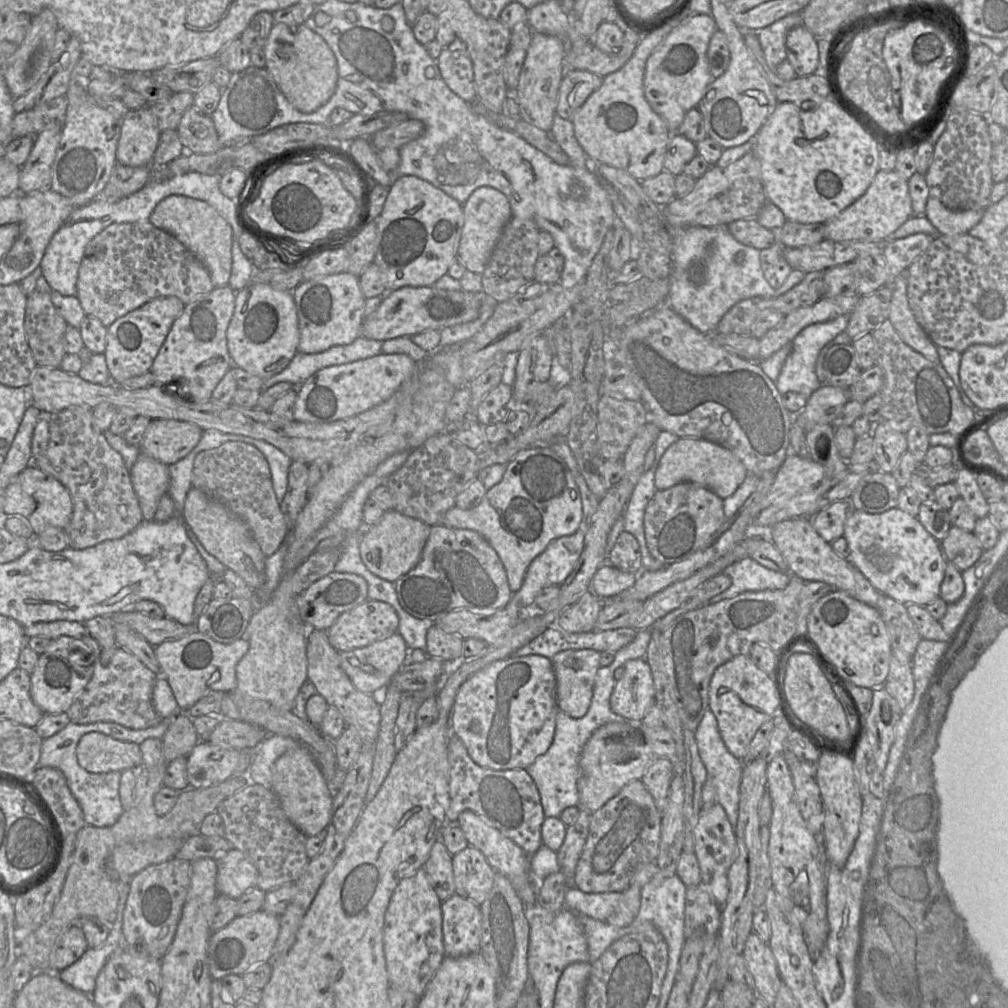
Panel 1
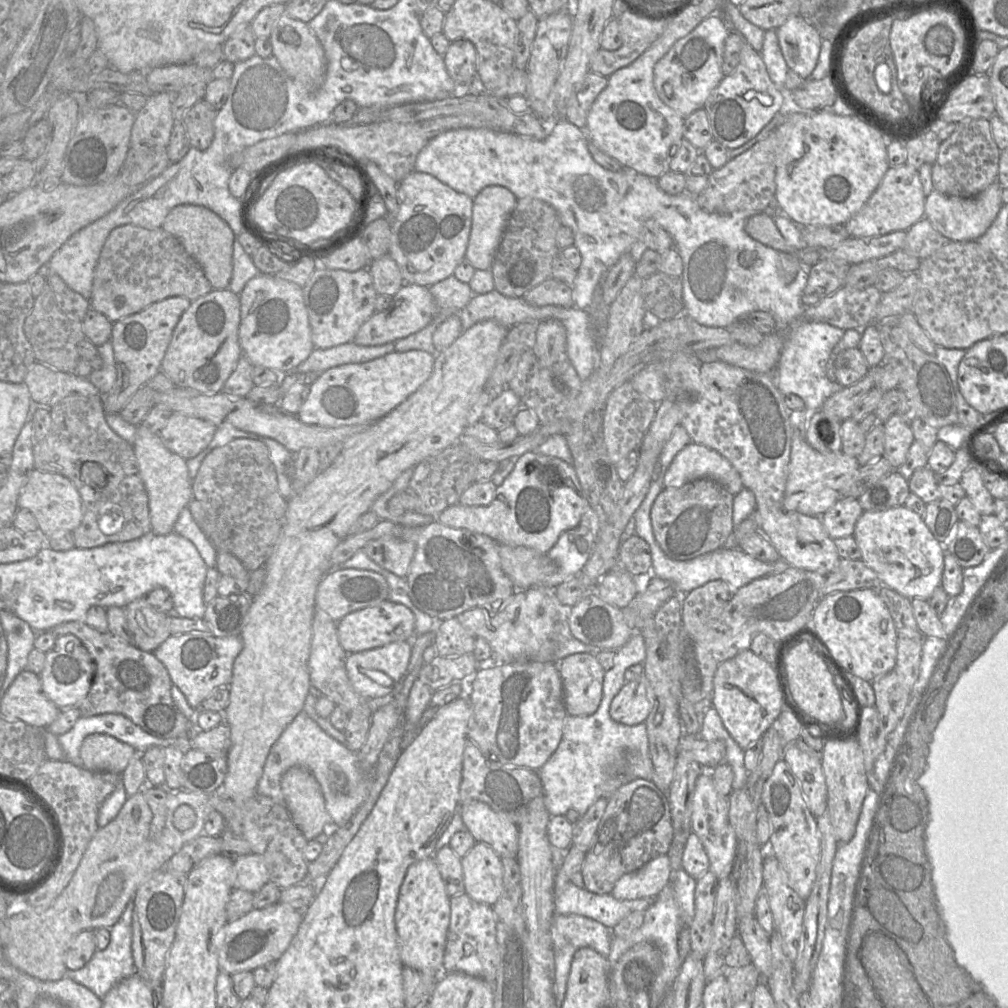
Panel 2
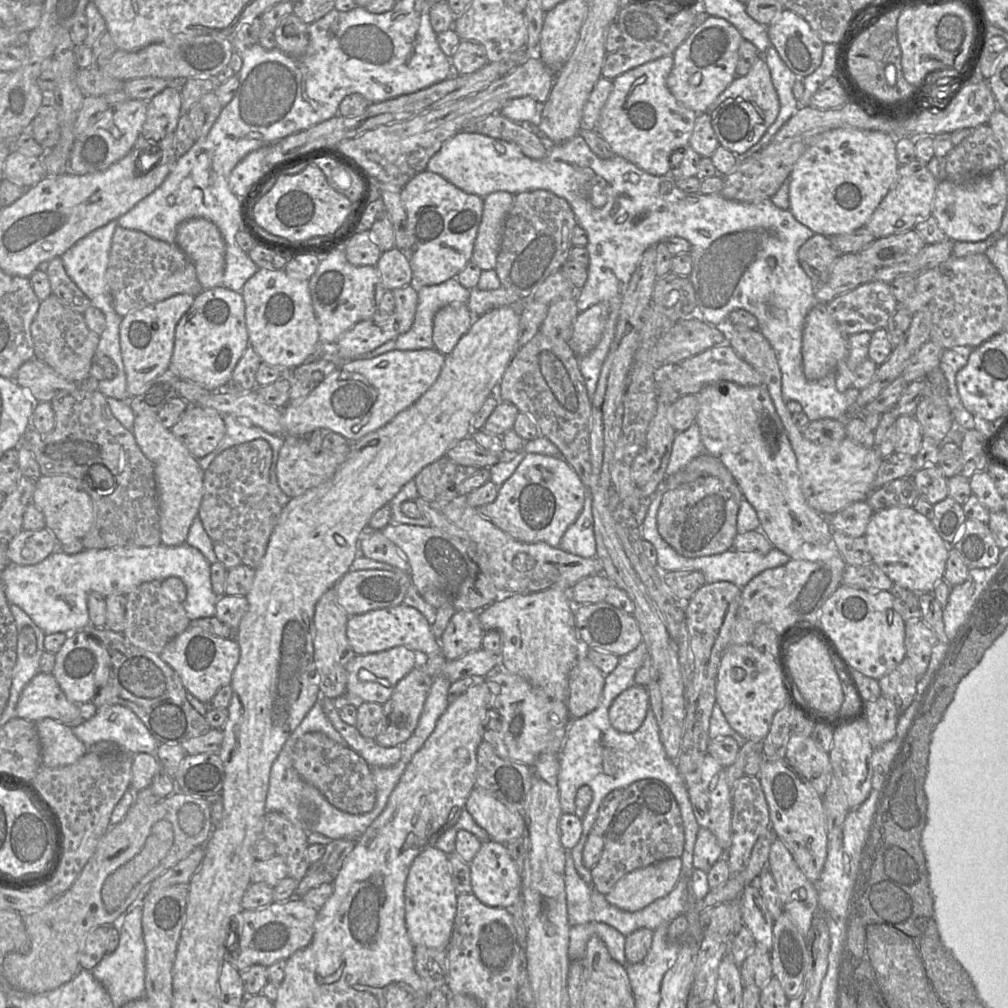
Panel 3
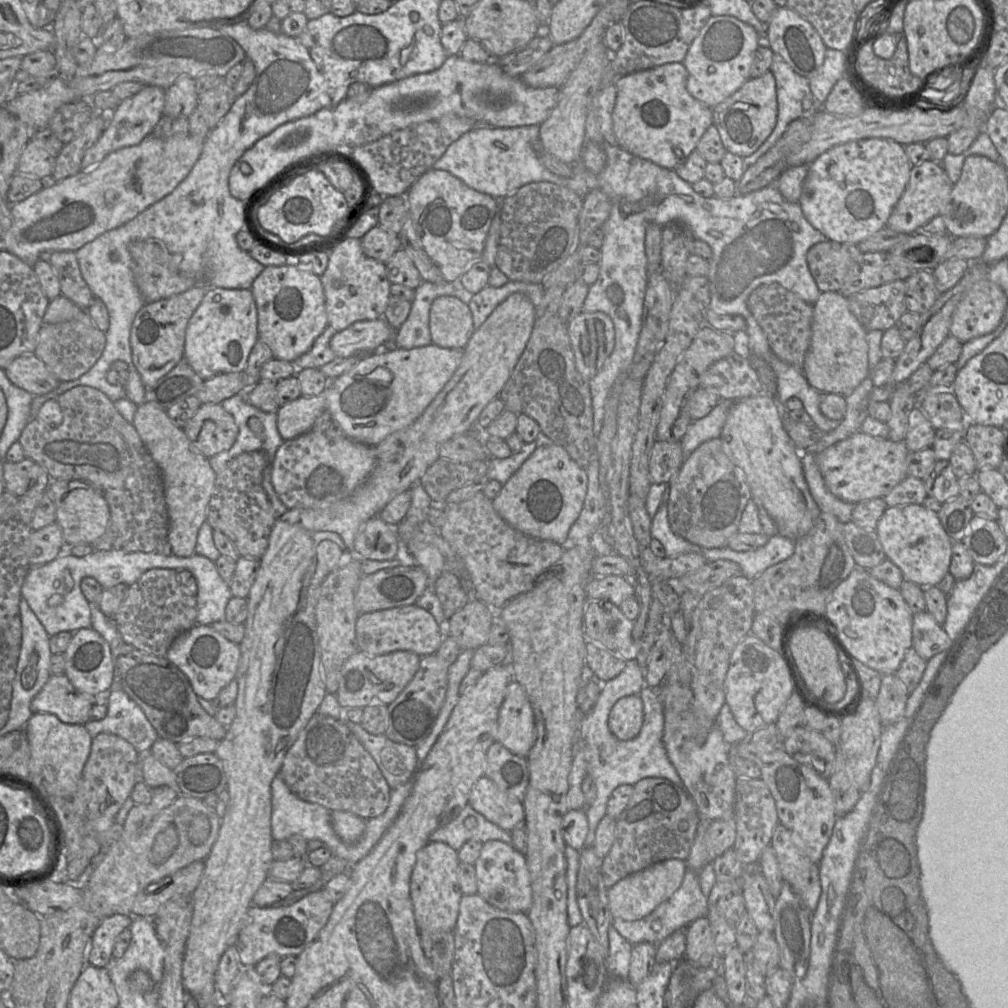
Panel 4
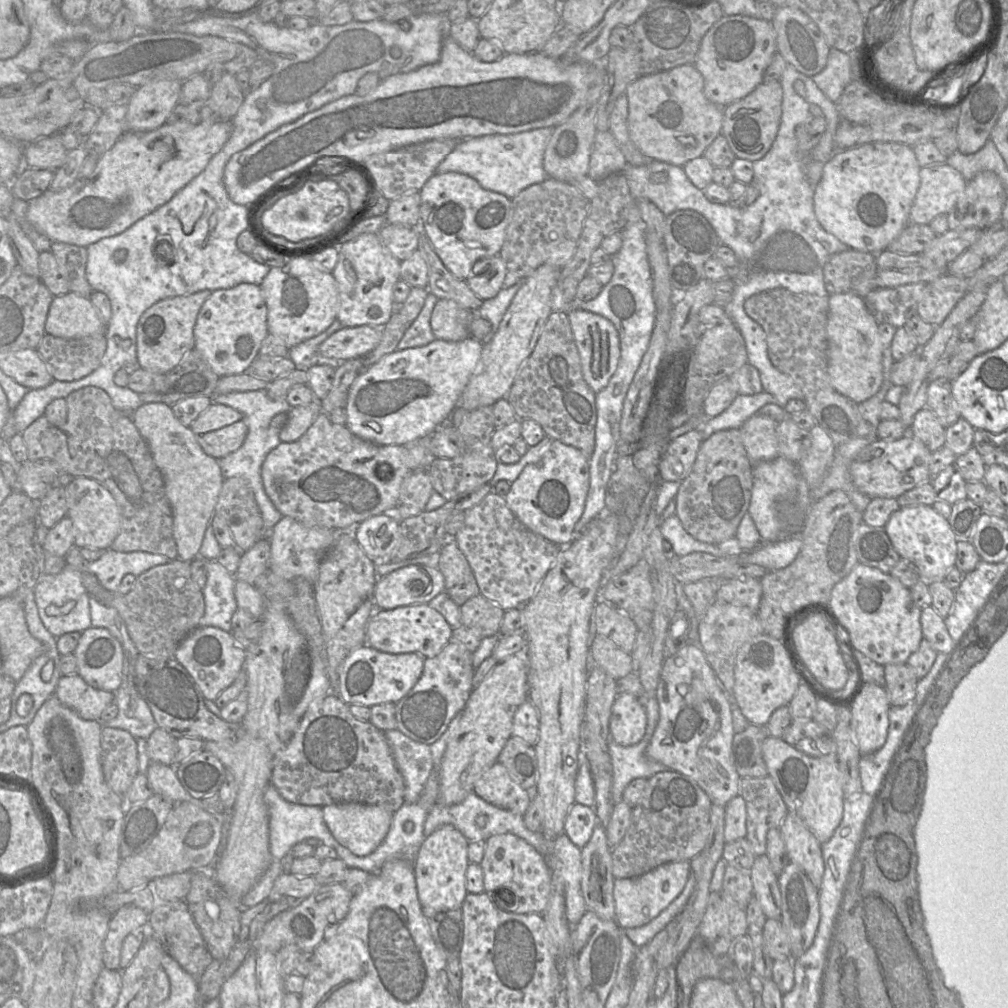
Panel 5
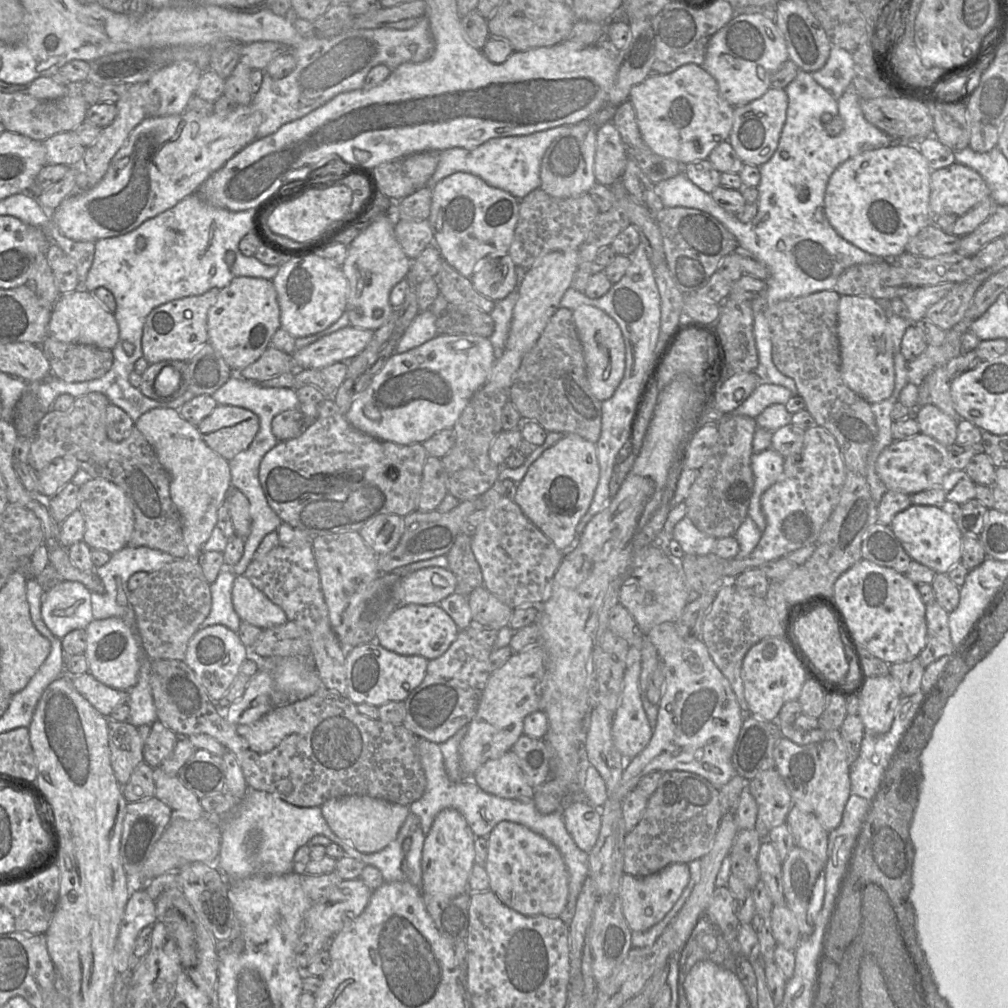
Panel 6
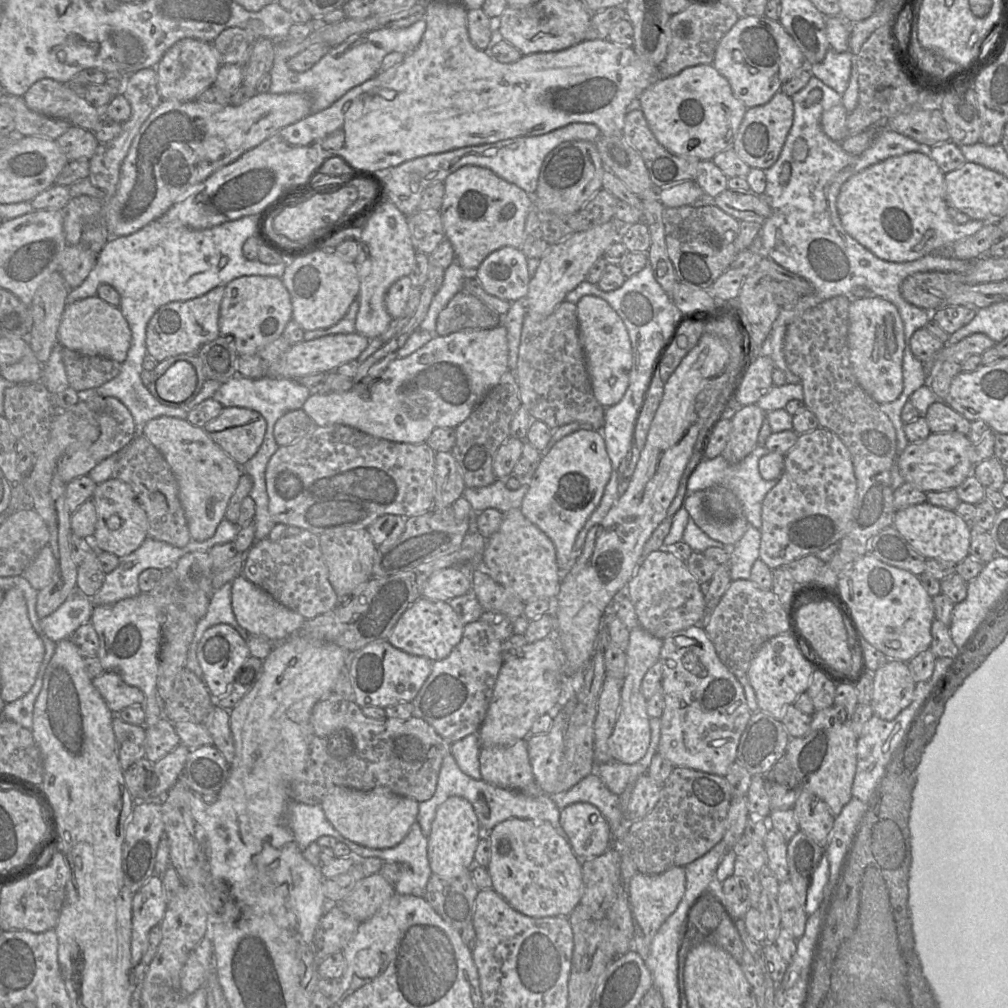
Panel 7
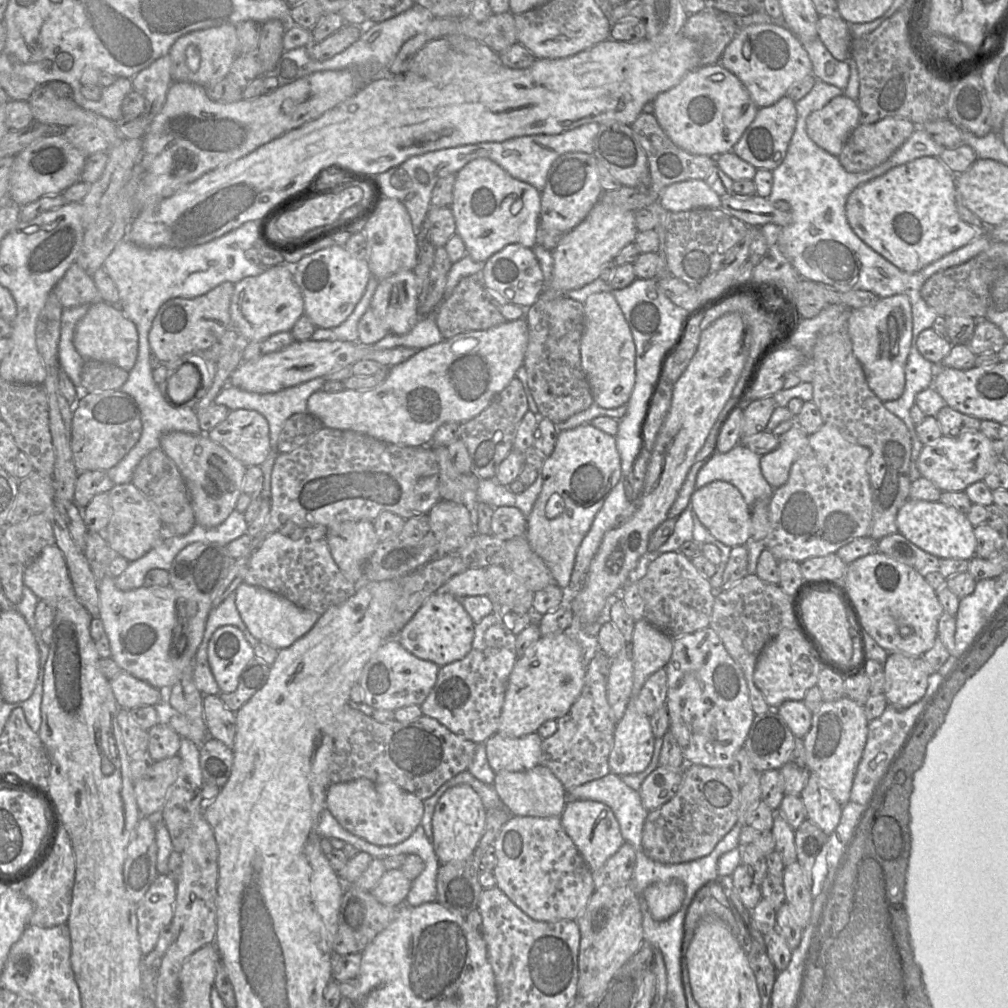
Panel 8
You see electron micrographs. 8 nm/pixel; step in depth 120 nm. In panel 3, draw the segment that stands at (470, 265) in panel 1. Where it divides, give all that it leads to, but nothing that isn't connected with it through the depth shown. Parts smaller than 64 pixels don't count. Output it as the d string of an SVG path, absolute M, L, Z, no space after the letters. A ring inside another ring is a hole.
M497 191L484 198L482 219L474 244L472 261L483 271L495 270L504 223L513 205L514 195Z

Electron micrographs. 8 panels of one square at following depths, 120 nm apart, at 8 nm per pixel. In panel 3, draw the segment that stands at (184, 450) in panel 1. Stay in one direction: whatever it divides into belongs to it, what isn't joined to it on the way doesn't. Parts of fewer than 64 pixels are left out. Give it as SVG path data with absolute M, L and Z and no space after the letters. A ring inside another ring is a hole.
M190 405L170 431L199 460L218 446L226 433L226 426L216 410Z

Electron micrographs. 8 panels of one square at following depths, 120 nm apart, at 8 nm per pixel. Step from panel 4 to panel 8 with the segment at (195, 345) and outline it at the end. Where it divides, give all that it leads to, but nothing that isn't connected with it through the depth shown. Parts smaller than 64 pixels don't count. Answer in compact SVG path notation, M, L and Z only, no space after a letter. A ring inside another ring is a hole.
M275 265L234 284L230 303L231 327L242 339L261 341L279 332L290 331L305 314L303 295L294 280L292 268L294 265Z

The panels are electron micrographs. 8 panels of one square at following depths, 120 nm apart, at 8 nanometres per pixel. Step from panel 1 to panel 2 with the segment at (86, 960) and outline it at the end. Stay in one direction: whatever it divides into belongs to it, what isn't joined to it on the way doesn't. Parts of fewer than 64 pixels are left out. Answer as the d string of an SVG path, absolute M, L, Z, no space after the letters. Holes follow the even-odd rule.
M133 897L129 900L119 920L110 928L110 941L103 950L96 950L91 959L78 970L69 970L66 974L75 982L87 987L99 998L120 981L136 974L132 956L132 914L134 909Z

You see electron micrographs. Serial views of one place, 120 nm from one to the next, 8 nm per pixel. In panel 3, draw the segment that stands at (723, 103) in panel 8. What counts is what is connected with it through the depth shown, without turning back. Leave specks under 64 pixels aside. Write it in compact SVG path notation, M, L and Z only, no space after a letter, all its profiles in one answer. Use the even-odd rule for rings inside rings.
M673 55L649 61L630 69L613 79L613 89L601 110L599 135L607 142L615 155L621 156L641 170L654 175L670 174L671 158L679 148L689 145L697 113L675 99L666 84L666 79L673 68Z

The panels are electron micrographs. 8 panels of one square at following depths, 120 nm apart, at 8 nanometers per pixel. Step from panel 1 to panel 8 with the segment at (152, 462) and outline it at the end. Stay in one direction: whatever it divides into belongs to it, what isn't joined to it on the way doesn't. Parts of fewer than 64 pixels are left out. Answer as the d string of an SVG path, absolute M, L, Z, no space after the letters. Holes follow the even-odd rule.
M168 432L162 435L160 448L175 462L185 480L195 523L213 528L225 521L236 508L247 467L205 433Z

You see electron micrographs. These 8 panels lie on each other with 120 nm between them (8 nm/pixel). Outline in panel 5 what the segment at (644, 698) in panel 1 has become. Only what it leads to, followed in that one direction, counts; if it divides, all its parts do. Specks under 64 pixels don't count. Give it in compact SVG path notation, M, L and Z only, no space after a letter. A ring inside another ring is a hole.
M630 693L618 694L610 716L610 739L620 746L633 746L645 735L647 715L640 700Z

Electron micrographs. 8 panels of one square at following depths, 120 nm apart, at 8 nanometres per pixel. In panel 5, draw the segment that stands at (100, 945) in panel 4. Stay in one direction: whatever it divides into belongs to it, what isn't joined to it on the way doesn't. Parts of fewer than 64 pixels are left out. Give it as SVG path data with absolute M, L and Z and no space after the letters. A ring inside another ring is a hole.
M136 906L123 907L111 915L103 943L103 965L120 969L120 953L124 938L133 930L147 928L149 914Z

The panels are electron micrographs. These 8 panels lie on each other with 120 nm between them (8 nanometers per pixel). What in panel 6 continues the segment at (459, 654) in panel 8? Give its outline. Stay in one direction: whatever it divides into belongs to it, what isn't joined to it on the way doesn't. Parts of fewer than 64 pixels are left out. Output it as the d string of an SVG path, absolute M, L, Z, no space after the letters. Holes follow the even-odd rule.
M400 605L378 627L375 641L401 655L419 655L427 660L442 656L455 641L459 629L453 619L438 605Z

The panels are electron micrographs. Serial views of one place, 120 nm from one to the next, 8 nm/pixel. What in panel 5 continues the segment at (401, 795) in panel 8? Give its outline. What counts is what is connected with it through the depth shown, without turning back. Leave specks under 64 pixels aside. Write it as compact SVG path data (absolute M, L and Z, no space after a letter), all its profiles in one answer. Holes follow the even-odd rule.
M346 802L322 807L323 819L334 838L356 856L374 852L386 838L394 812L372 804Z

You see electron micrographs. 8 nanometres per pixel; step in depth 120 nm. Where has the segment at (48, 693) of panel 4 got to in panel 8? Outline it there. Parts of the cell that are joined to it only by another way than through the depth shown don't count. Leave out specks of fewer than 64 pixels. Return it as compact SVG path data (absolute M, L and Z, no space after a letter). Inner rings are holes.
M121 671L110 681L110 686L120 709L139 706L157 706L165 701L165 692L126 671Z

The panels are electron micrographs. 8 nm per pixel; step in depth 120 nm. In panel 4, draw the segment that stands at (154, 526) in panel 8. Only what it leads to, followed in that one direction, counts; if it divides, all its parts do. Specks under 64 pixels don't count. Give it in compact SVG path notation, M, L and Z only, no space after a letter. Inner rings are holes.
M75 478L52 480L46 493L55 504L56 523L62 529L66 544L91 544L104 534L110 517L109 506L90 481Z

